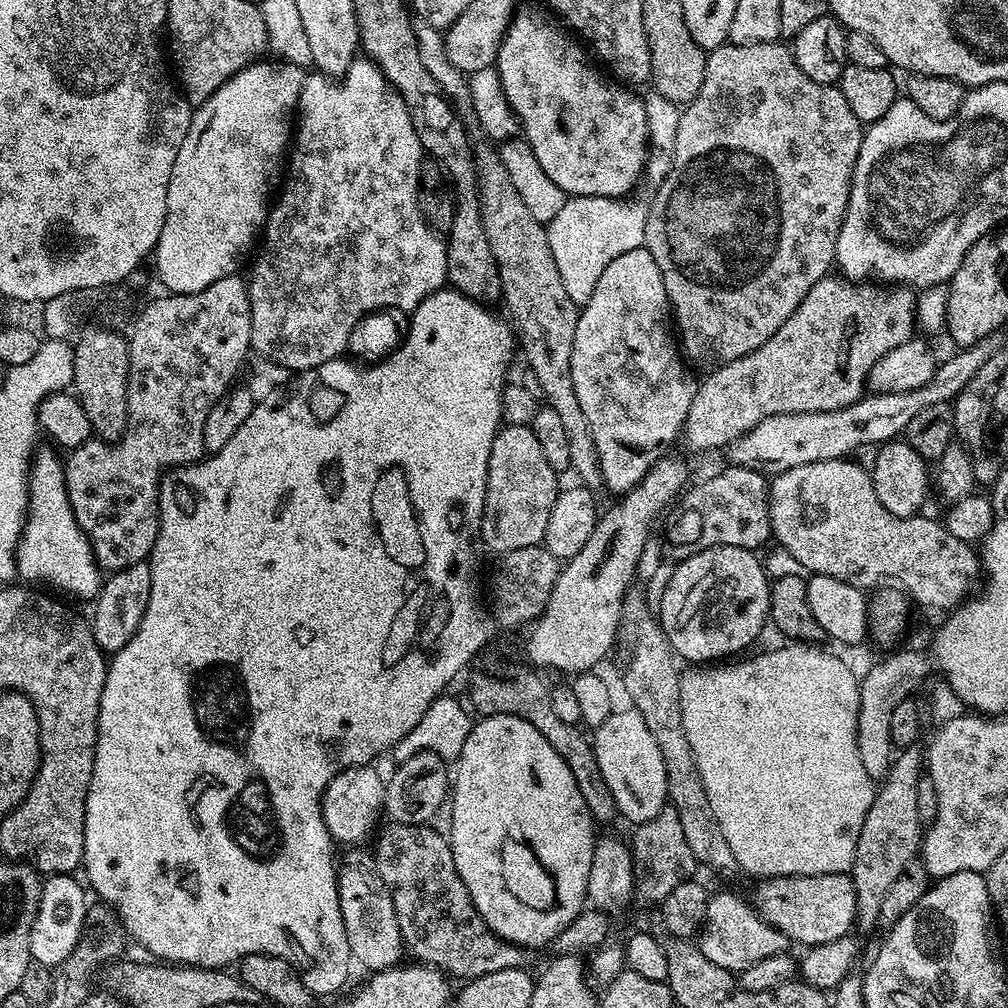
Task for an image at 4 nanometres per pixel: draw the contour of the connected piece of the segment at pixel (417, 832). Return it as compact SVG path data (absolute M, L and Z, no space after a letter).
M428 824L387 825L389 828L376 840L376 873L382 878L394 902L394 914L398 918L403 947L413 952L421 964L440 969L449 977L457 976L460 982L478 978L482 974L494 974L497 970L527 969L533 953L527 948L506 942L484 925L458 870L454 866L452 846L443 831L435 832Z

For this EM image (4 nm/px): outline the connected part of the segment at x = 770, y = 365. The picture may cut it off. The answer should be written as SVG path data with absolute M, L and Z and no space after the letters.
M839 275L823 276L802 298L798 310L778 326L778 334L758 350L746 354L729 364L713 367L705 380L699 381L694 402L690 402L690 414L686 414L682 444L692 452L704 452L707 448L720 448L732 444L742 434L746 434L762 418L774 414L798 414L799 412L825 412L838 410L858 402L865 395L872 367L894 346L913 339L917 331L917 293L907 286L884 286L879 292L875 283L856 283Z

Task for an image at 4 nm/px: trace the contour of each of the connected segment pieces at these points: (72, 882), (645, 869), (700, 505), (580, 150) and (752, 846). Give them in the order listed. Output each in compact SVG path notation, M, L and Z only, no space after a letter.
M72 874L48 876L43 881L44 889L38 902L38 910L34 914L34 922L30 930L30 954L33 961L55 969L69 956L70 950L78 946L78 938L84 932L84 919L90 907L90 900L84 897L86 888L76 881Z
M666 806L650 822L635 825L636 832L630 839L632 849L632 869L638 878L634 889L637 901L658 906L674 890L674 886L682 886L682 882L693 879L697 875L698 863L694 854L686 844L685 832L682 831L678 812L671 806Z
M727 467L706 477L692 489L689 487L667 513L668 544L676 558L687 558L718 546L760 550L770 540L772 523L768 509L769 481L765 473L749 468Z
M520 6L515 9L500 39L494 65L506 94L506 102L517 118L523 139L528 141L530 150L534 150L534 158L538 158L542 170L546 170L548 177L562 186L569 197L605 196L611 200L627 197L632 194L628 192L635 190L636 183L641 183L644 164L648 160L648 123L644 101L639 95L636 97L634 93L627 92L632 90L623 83L609 78L599 67L596 69L588 61L589 53L584 53L575 44L577 41L555 19L552 20L547 20L532 8Z
M799 642L785 643L785 648L773 652L760 652L749 660L737 659L721 666L692 666L689 672L681 671L682 725L685 726L686 741L697 763L698 774L714 817L718 820L731 853L737 859L741 873L749 872L755 878L769 876L817 876L818 874L851 873L855 847L863 819L870 810L874 795L874 781L867 776L866 769L858 754L858 714L860 681L836 656L819 652L816 646Z

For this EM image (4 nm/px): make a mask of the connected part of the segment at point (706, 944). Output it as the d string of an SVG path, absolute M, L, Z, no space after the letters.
M720 892L709 895L708 909L704 926L698 933L698 946L710 962L727 968L733 974L739 974L745 968L762 962L762 958L788 952L790 941L778 930L774 930L752 907L751 903L739 900L732 892Z

